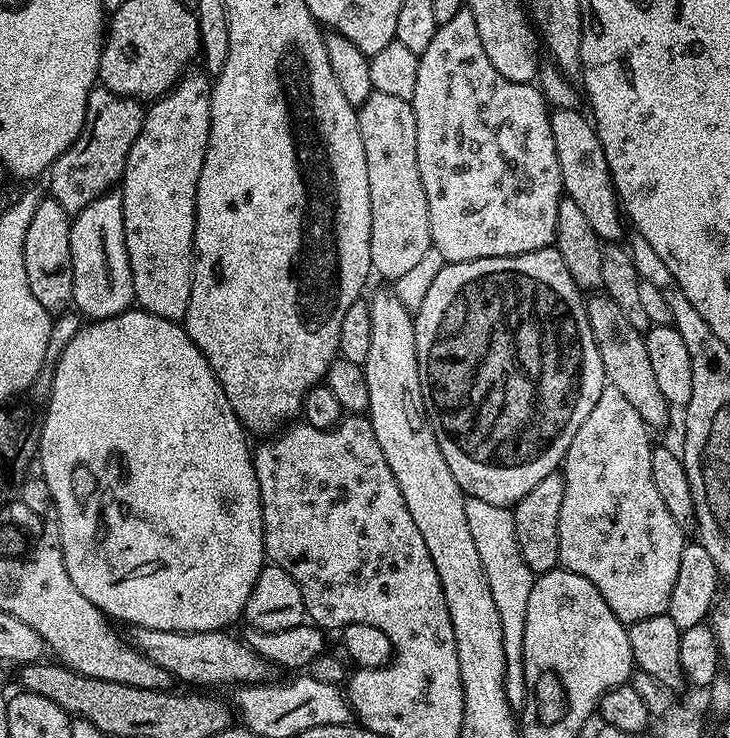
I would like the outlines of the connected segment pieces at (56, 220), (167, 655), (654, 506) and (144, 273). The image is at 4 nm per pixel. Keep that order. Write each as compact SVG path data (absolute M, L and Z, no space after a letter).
M51 198L41 199L38 210L26 230L24 257L26 258L26 278L34 298L53 314L69 311L74 290L74 270L70 258L70 213L62 210L58 202Z
M149 628L131 629L130 643L133 648L150 658L162 670L169 672L177 681L185 680L188 686L200 686L196 684L232 684L231 686L243 686L246 684L262 684L269 679L270 665L257 654L243 639L235 640L231 631L218 632L171 632L170 630L150 630Z
M605 386L602 394L598 394L598 402L594 402L594 410L590 410L586 422L578 426L578 434L574 434L574 442L570 442L570 450L565 454L562 465L564 489L562 490L562 511L558 513L560 564L574 574L582 574L582 578L590 578L590 582L598 586L598 594L606 598L606 606L610 606L610 610L614 610L614 614L626 626L642 618L654 618L667 613L670 606L670 590L674 590L674 582L678 578L678 566L682 563L682 550L686 543L685 529L680 528L678 522L674 522L670 510L666 510L666 502L662 502L662 494L658 494L658 489L654 487L654 473L650 470L650 454L654 441L648 435L650 435L650 429L642 422L638 410L630 406L630 401L619 390Z
M185 71L172 91L165 92L160 99L147 105L142 130L138 138L134 138L134 146L130 146L130 154L124 167L124 178L118 185L122 198L126 254L130 262L130 274L136 295L135 303L143 311L158 314L158 318L177 322L183 321L190 306L196 195L198 178L202 174L202 162L206 158L206 146L210 138L212 105L212 84L209 77L203 71L192 71Z

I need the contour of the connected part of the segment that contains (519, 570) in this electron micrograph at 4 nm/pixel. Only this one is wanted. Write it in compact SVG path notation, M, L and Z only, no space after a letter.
M473 496L467 497L464 505L466 522L470 525L470 534L474 537L474 547L478 549L478 558L482 560L486 572L486 582L490 582L490 595L494 598L494 607L498 610L498 619L502 621L502 648L506 654L506 698L511 708L520 710L528 698L522 638L526 638L526 606L530 599L534 574L530 566L526 566L522 550L518 550L518 534L514 530L512 508L494 506L494 502L482 502L482 498Z

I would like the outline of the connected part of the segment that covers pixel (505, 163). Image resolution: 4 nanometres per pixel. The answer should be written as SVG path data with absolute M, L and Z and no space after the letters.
M469 10L454 14L450 22L439 25L434 42L426 46L418 66L418 88L414 97L416 110L416 137L418 138L418 174L422 174L422 190L426 190L426 206L430 210L430 234L432 247L437 248L449 264L494 258L495 256L517 256L530 254L534 250L551 248L556 242L558 226L558 202L564 196L562 170L558 162L558 150L554 146L554 130L550 130L550 105L535 83L519 84L504 78L487 58L482 41L478 36L474 14Z

